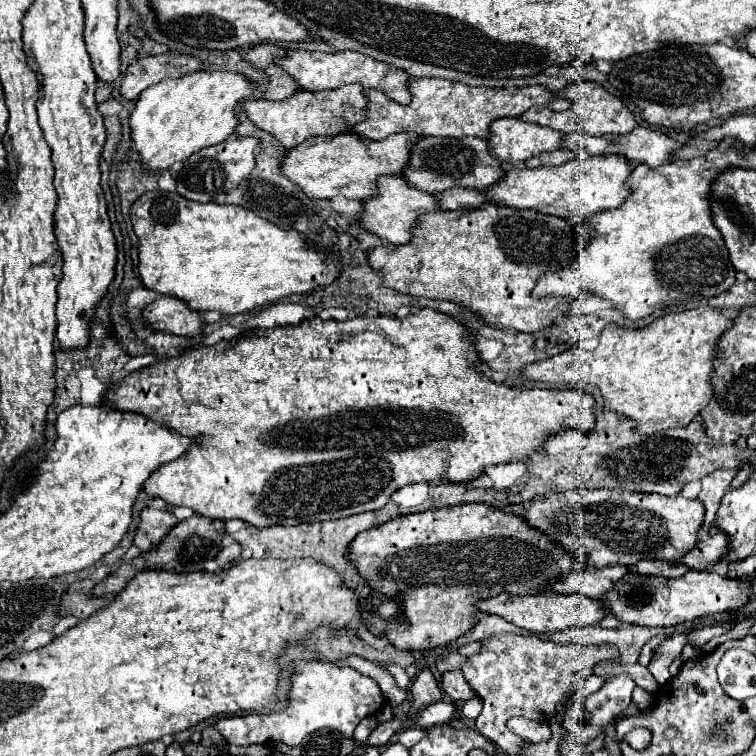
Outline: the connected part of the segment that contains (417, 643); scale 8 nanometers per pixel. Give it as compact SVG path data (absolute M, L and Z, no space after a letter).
M467 503L443 509L431 509L423 513L411 513L395 517L381 527L359 533L351 543L351 559L357 565L361 577L367 579L367 585L375 595L399 597L403 623L391 625L379 617L367 617L367 627L377 637L387 637L397 649L435 649L445 647L457 637L465 635L471 627L479 623L479 609L491 615L499 615L517 627L523 627L531 633L557 633L569 627L597 625L607 609L599 599L579 597L579 595L561 595L547 593L547 585L559 581L563 575L583 569L587 563L583 557L563 549L557 541L539 533L539 529L527 525L523 517L515 513L505 513L487 503Z

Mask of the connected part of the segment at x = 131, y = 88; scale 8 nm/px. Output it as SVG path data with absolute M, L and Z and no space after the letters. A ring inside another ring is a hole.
M163 53L139 57L125 71L125 79L121 83L121 93L125 99L137 99L141 91L159 83L167 77L183 77L185 73L201 69L203 61L195 55L183 53Z

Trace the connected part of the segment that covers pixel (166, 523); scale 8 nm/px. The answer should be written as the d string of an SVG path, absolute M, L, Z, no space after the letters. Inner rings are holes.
M147 507L141 511L141 525L137 529L133 543L145 553L153 549L165 537L165 533L175 525L177 525L177 517L171 511Z

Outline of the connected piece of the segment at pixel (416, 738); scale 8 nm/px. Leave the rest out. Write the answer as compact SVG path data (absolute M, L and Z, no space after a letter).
M413 727L413 729L407 729L399 735L399 743L403 743L407 749L411 749L415 743L419 743L423 737L427 735L425 729L419 729L419 727Z

